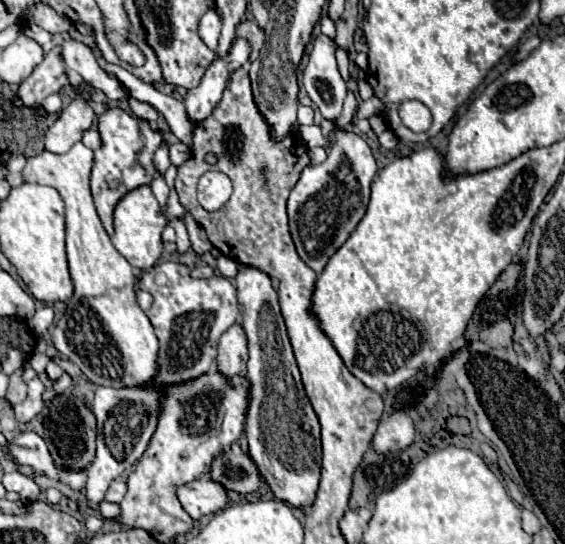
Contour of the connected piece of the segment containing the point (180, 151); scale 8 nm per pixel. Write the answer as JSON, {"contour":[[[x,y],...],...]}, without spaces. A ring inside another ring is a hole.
{"contour":[[[182,142],[170,146],[170,162],[172,162],[174,166],[182,166],[190,156],[192,156],[190,150],[188,150]]]}

